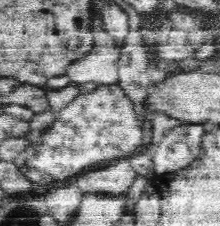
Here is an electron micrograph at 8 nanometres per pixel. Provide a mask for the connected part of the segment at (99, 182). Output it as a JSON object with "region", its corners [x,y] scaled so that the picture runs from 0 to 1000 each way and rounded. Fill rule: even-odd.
{"region":[[[582,708],[532,717],[523,735],[486,735],[477,752],[432,752],[377,788],[345,792],[341,814],[395,863],[564,876],[632,774]]]}

